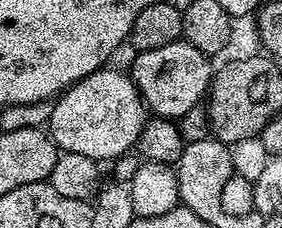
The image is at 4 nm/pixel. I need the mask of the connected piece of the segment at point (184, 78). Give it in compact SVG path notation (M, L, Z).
M182 40L163 44L163 48L142 50L136 57L131 77L141 93L141 99L156 117L179 120L208 95L215 66L209 63L212 62L210 55L199 52L199 48L190 42Z

